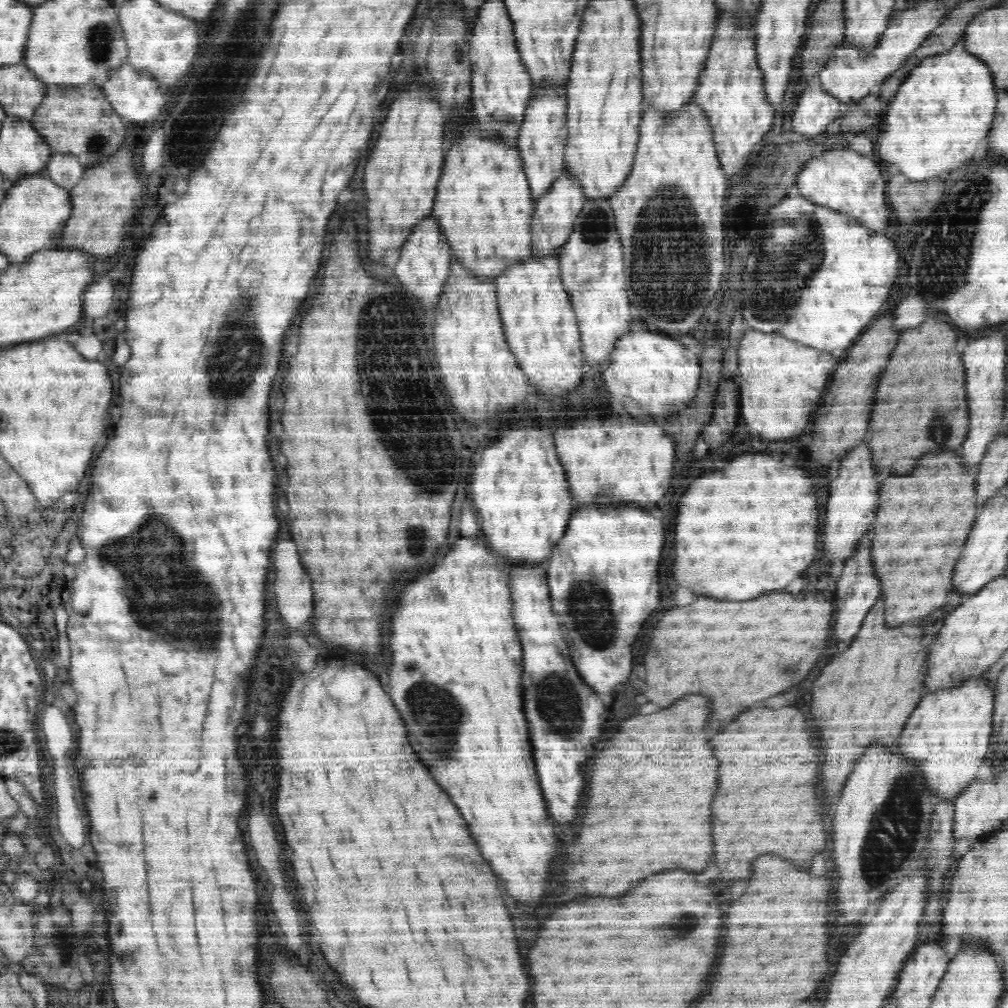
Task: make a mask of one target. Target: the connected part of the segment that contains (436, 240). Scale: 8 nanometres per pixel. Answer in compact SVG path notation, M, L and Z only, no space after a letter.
M426 216L426 220L422 224L418 224L418 228L413 228L414 232L410 233L410 240L402 245L396 262L396 276L404 288L420 300L420 304L424 308L432 308L438 299L440 299L442 289L445 287L446 279L449 278L452 270L452 256L450 256L450 246L446 244L446 236L442 236L442 230L438 228L438 224L434 224L432 216Z

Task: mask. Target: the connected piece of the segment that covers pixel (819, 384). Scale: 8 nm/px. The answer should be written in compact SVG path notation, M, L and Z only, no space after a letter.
M750 329L743 334L738 350L740 416L744 422L768 440L780 440L802 434L814 408L822 402L830 374L838 362L832 354L790 342L784 336L764 334Z

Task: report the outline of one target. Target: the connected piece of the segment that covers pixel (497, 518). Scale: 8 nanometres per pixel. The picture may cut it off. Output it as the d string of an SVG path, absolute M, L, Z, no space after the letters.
M508 426L506 432L502 432L482 450L480 460L474 466L470 496L474 508L478 508L475 514L480 519L486 546L492 548L498 558L516 562L520 567L538 566L522 562L542 562L544 558L549 558L557 542L565 536L570 515L576 507L574 498L570 496L570 485L566 482L566 471L563 470L554 448L554 436L546 428L534 426Z

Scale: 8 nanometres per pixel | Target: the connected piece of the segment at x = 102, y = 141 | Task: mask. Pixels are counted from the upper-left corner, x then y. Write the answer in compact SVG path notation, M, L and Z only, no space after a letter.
M51 85L47 87L47 92L30 122L54 152L74 154L82 166L98 166L122 146L126 121L122 122L122 118L112 110L110 102L100 90L80 86L58 88Z

